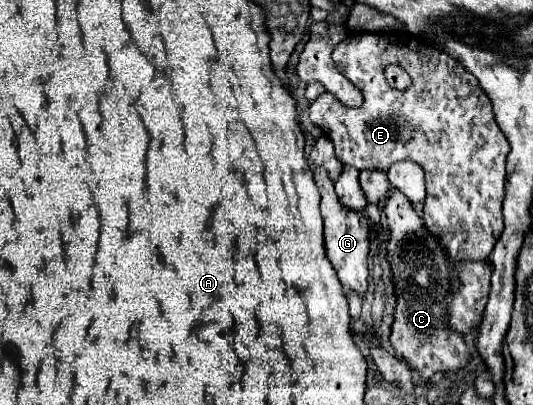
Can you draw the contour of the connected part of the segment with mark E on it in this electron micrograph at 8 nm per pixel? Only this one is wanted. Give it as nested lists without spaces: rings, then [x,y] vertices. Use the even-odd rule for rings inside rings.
[[[353,32],[333,48],[333,60],[338,70],[363,92],[363,106],[343,108],[341,104],[337,104],[333,94],[325,92],[319,100],[311,102],[311,122],[317,124],[333,142],[337,158],[347,166],[355,166],[357,170],[385,172],[397,160],[417,162],[425,170],[427,180],[423,220],[429,232],[443,242],[453,262],[487,260],[503,230],[501,204],[505,196],[505,158],[509,154],[509,144],[493,118],[491,100],[483,92],[475,76],[461,66],[461,62],[457,62],[443,50],[429,46],[421,38],[403,32],[381,34],[381,38],[367,38],[367,34],[381,32]],[[389,64],[397,64],[407,72],[411,72],[413,68],[413,74],[409,74],[411,86],[407,90],[393,90],[389,84],[385,84],[383,72]]]

